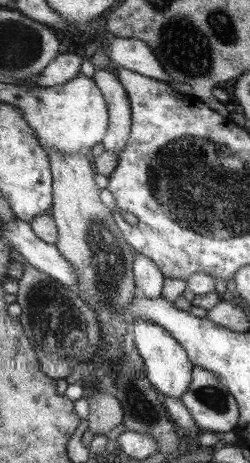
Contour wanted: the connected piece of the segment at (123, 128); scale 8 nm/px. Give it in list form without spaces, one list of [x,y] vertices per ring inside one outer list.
[[[96,69],[93,80],[107,99],[109,112],[109,127],[107,135],[101,141],[104,149],[120,155],[125,148],[132,124],[132,109],[128,93],[121,84],[121,80],[111,69]]]

